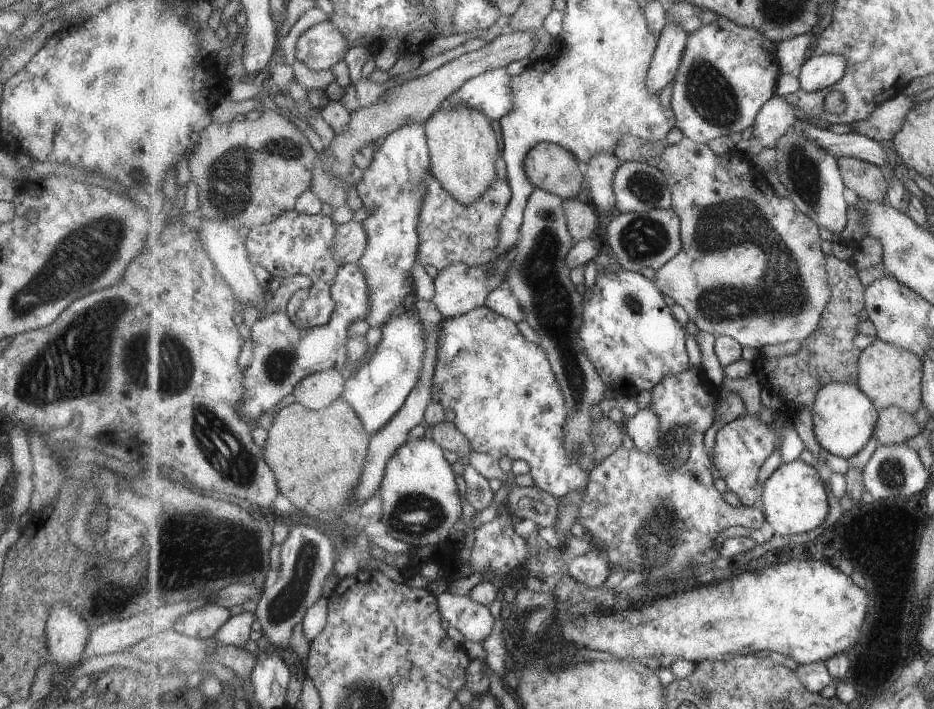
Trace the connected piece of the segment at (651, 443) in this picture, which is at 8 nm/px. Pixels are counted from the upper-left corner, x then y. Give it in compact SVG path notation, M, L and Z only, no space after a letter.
M649 407L639 410L629 418L626 430L635 446L645 453L652 453L660 445L662 437L660 416Z

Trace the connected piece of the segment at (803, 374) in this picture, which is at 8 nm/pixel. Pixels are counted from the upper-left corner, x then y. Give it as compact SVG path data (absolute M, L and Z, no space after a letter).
M829 255L828 262L832 300L825 307L820 325L801 342L794 355L763 358L763 374L767 376L769 384L789 402L811 410L825 385L837 381L857 385L860 375L862 350L853 344L853 340L860 333L860 322L866 308L866 286L861 284L859 272L851 259L842 261Z

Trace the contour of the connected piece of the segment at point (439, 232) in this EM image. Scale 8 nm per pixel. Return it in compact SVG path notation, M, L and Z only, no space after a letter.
M431 170L426 177L426 185L428 189L418 226L420 231L418 261L421 266L434 266L440 272L453 263L477 266L493 260L500 239L500 224L513 198L510 184L497 179L476 203L470 205L453 198Z

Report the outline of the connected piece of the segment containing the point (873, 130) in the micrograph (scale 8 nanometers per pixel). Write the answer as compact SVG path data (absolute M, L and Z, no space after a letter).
M899 92L883 105L879 105L864 121L851 124L851 133L879 142L893 141L894 135L903 128L904 120L915 104L917 103L913 102L913 97Z

